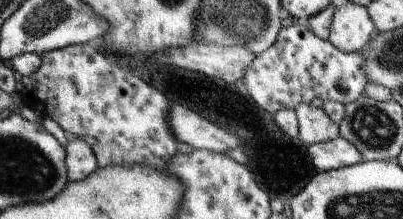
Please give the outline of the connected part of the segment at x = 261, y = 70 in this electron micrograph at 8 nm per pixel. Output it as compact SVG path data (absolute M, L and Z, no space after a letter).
M294 21L277 31L274 42L258 53L245 70L242 82L257 106L269 113L294 109L297 104L310 103L312 98L330 99L343 105L359 96L365 85L362 53L343 53L307 29L306 22Z

